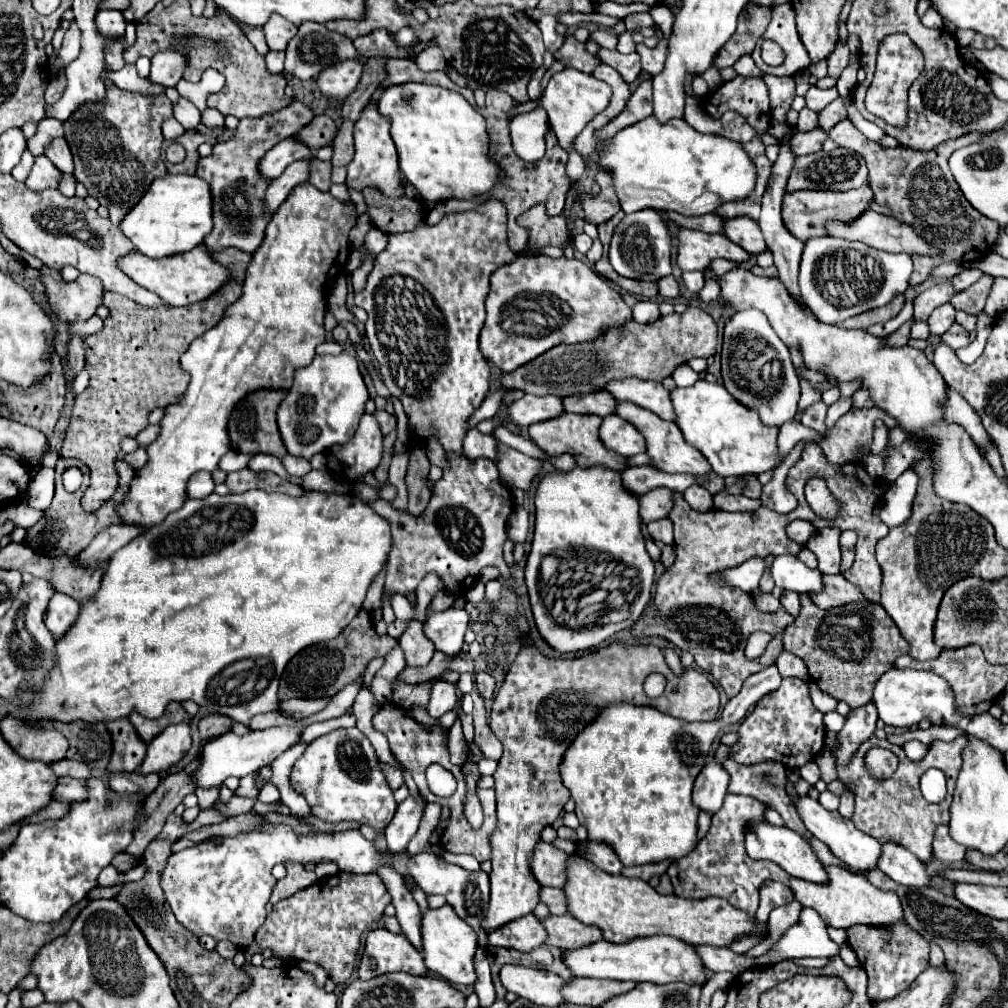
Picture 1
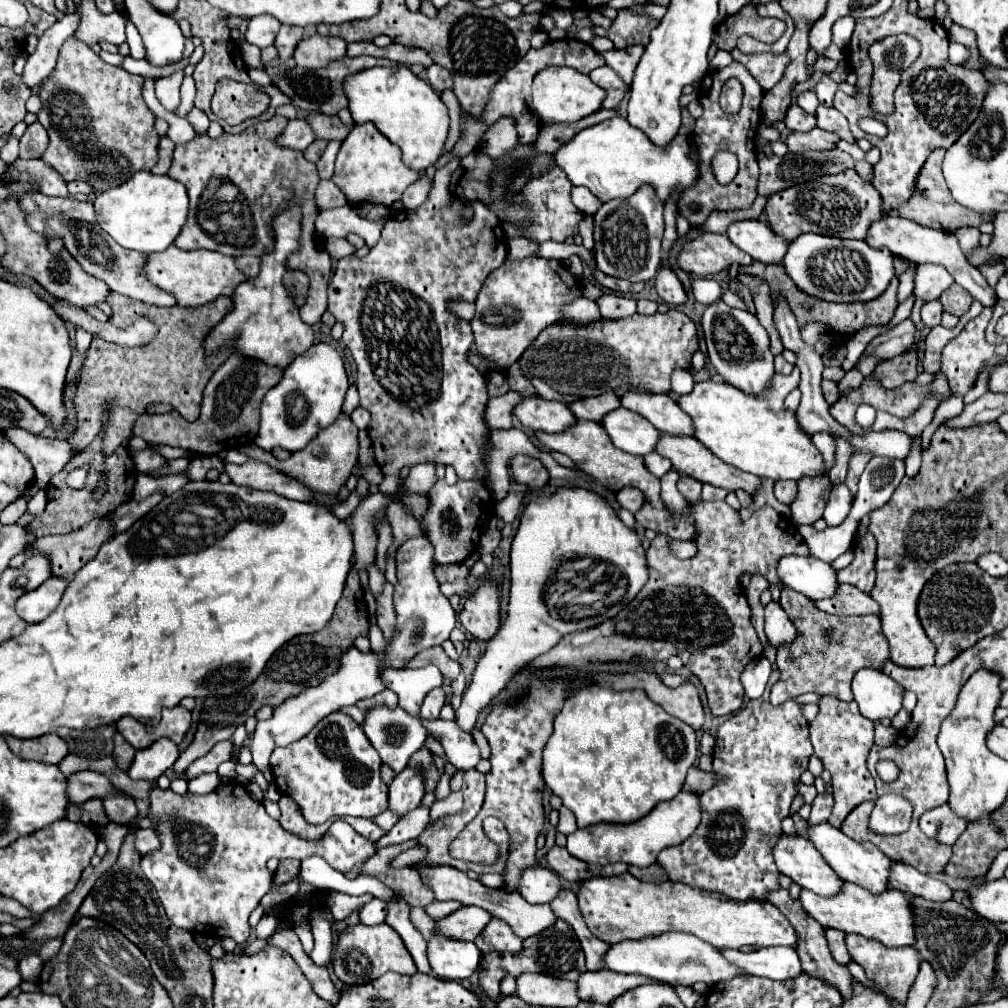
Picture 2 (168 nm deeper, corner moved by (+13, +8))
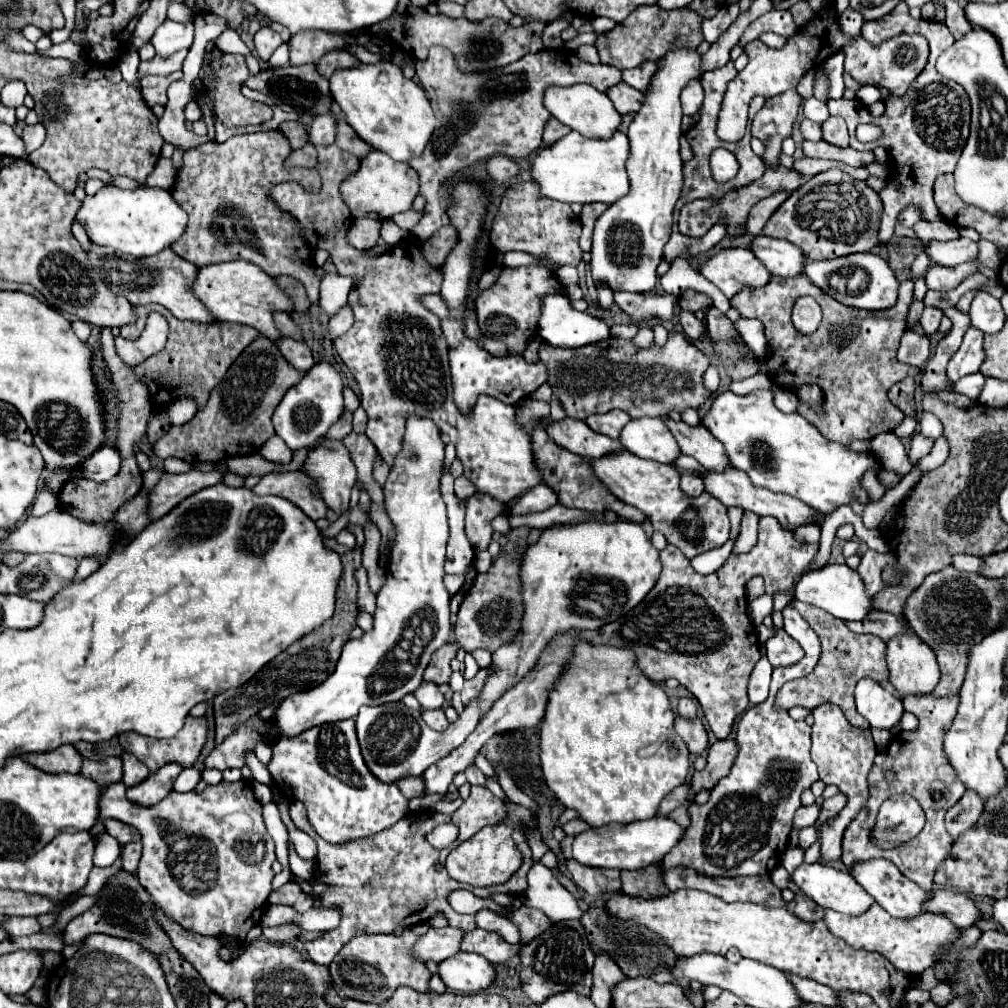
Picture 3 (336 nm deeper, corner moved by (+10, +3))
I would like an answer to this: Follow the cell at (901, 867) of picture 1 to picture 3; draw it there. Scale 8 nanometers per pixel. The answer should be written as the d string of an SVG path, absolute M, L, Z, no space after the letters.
M954 890L932 892L932 900L924 904L924 910L950 918L958 928L970 928L984 918L980 908L968 894Z

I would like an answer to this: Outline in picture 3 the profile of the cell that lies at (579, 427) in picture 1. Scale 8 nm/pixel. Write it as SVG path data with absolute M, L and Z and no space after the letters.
M630 452L608 454L598 460L590 460L590 464L596 476L618 500L642 510L650 518L654 530L660 530L670 544L678 546L684 552L688 560L712 548L718 548L728 540L730 522L726 506L708 492L702 492L698 498L688 498L678 486L680 474L674 466L644 460Z

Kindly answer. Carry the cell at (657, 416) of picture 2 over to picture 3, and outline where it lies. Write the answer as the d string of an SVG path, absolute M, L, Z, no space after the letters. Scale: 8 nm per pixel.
M668 416L662 418L674 438L678 440L678 446L682 454L694 456L706 470L726 470L732 464L728 462L728 454L724 454L724 444L716 440L708 428L704 426L688 426L684 422L674 422Z

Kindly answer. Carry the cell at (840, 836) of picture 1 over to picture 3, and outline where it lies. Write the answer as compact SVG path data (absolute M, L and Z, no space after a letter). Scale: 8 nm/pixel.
M868 860L868 862L858 862L854 864L850 870L852 878L892 916L902 918L902 920L910 920L916 914L922 914L924 908L922 904L928 902L928 898L932 898L932 892L922 890L920 886L916 886L912 880L908 880L892 862L888 860Z

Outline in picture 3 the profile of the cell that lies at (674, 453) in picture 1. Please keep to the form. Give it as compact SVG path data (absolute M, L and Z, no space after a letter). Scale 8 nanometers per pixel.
M728 468L726 472L708 472L708 476L702 478L704 480L704 486L710 494L714 494L724 506L738 506L742 510L750 510L758 516L774 516L780 526L784 526L784 530L790 530L794 532L798 526L804 526L804 524L820 524L818 518L820 514L814 512L810 506L804 506L804 502L800 502L798 498L792 498L792 496L786 496L786 494L776 494L768 488L758 488L750 482L748 474L744 474L742 470L736 470L736 468Z

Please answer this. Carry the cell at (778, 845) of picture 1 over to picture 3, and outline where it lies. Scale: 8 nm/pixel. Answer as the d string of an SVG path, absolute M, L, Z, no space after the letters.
M802 864L794 870L794 882L800 886L800 890L810 896L816 904L820 904L822 908L830 908L834 912L842 912L842 914L850 914L850 916L856 916L856 914L864 914L864 910L868 910L872 904L874 904L874 898L864 892L858 882L844 870L836 870L832 866L826 866L826 864Z

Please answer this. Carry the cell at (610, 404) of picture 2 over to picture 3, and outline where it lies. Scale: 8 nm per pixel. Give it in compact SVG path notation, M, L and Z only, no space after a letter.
M612 410L612 412L606 412L606 414L592 414L588 416L586 424L604 434L604 436L610 436L610 438L620 438L620 430L630 422L630 416L622 410Z

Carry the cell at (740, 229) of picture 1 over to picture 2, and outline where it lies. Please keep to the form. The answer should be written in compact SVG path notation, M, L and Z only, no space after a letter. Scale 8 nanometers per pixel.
M735 221L733 225L729 225L727 229L727 237L745 253L749 253L755 261L761 263L781 263L781 259L787 253L787 241L779 235L775 235L769 225L765 225L763 221Z

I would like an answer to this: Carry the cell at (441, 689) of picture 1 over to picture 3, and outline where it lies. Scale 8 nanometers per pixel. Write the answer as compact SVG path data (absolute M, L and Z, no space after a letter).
M424 710L422 714L424 722L432 728L432 730L446 730L448 728L448 720L444 716L444 710Z

